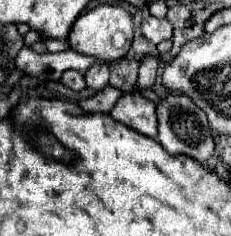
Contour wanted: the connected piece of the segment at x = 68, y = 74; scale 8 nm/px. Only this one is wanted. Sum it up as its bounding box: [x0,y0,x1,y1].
[61,71,85,91]

